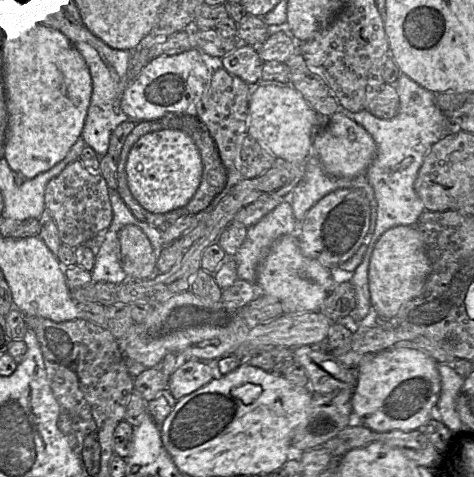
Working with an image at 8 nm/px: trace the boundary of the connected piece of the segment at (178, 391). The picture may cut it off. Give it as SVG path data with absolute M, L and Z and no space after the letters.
M189 360L175 369L168 389L176 400L199 390L214 379L213 369L205 361Z

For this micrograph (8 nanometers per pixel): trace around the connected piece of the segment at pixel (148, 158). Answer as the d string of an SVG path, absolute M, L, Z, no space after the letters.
M176 127L176 129L161 129L145 134L134 144L127 159L127 164L126 164L127 181L132 195L143 208L145 208L146 210L152 213L167 213L176 210L178 208L186 207L188 203L191 201L191 199L193 198L194 194L196 193L202 179L203 162L200 153L202 154L202 156L206 161L205 153L199 140L194 135L192 130L188 128Z

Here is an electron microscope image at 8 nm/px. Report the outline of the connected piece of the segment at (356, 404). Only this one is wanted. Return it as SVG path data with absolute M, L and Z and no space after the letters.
M397 348L376 355L356 370L352 397L355 419L375 432L418 430L429 419L441 390L438 364L422 351Z

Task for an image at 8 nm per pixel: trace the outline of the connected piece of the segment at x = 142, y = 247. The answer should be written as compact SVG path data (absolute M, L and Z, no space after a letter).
M128 224L120 231L121 262L129 279L149 279L157 272L158 254L147 235L136 225Z

